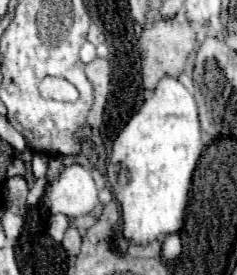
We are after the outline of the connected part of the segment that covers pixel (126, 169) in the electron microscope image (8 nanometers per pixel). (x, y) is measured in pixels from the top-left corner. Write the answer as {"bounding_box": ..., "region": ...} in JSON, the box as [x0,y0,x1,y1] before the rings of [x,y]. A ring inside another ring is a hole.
{"bounding_box":[108,76,214,246],"region":[[[170,76],[162,78],[156,90],[152,92],[152,96],[144,100],[138,114],[130,118],[130,122],[114,140],[114,148],[108,162],[108,182],[110,182],[112,194],[120,202],[122,236],[130,246],[146,246],[150,242],[164,240],[168,234],[176,234],[184,226],[192,174],[200,156],[214,141],[208,132],[204,132],[200,124],[200,110],[196,108],[194,76],[192,83],[192,86],[186,86],[185,82],[178,82],[176,78],[170,78]]]}

